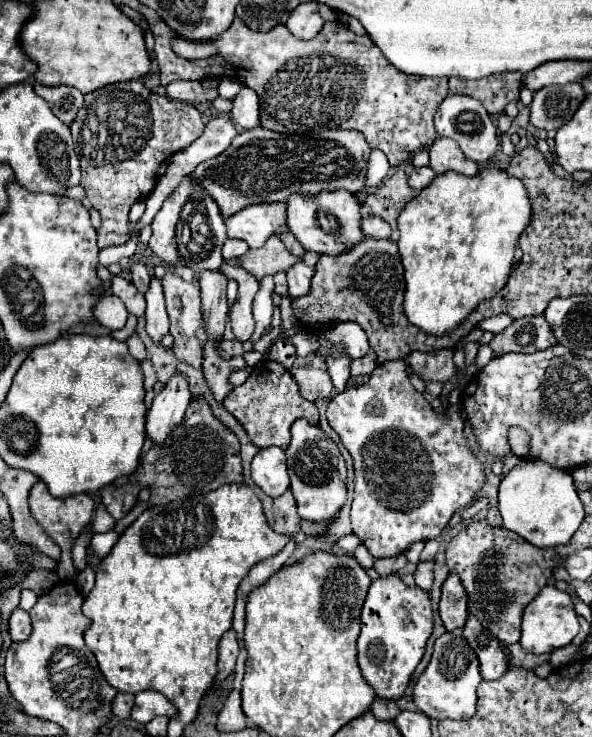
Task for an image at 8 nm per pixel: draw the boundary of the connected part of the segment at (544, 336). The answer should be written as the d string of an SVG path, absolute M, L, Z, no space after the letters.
M527 316L513 320L509 328L495 334L495 338L489 342L489 346L497 356L507 352L529 354L529 352L545 350L553 344L557 344L557 340L543 316Z

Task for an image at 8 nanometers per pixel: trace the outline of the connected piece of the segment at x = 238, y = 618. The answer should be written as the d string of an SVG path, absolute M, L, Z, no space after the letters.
M287 544L285 550L281 550L277 556L273 556L271 560L263 560L261 564L257 564L255 568L251 568L249 576L239 584L237 590L236 604L233 614L233 628L237 630L239 636L239 644L243 648L243 626L245 626L245 606L247 606L247 598L249 594L259 588L261 584L265 584L267 578L271 578L277 570L281 570L281 566L287 562L287 558L293 554L295 546Z

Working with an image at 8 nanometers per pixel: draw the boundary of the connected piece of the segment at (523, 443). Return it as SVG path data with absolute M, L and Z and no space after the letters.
M511 428L511 432L509 432L509 444L514 455L517 457L524 458L527 456L529 436L521 428Z

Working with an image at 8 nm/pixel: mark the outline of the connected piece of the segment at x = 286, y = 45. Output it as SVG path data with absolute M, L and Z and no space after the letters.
M153 18L149 22L151 32L155 36L155 58L159 62L159 74L161 74L161 84L167 86L173 80L207 80L207 78L231 78L237 80L249 88L253 88L259 96L261 102L261 114L259 120L263 128L275 130L275 132L289 132L289 134L299 134L299 132L313 132L315 128L353 128L359 130L369 148L379 148L385 152L389 158L391 166L399 166L405 160L409 160L415 152L423 150L425 146L431 146L433 140L437 138L433 118L439 108L439 104L453 94L467 94L479 100L489 114L503 114L505 106L509 102L519 102L519 90L521 90L521 76L519 72L509 72L503 76L487 76L481 80L463 80L463 78L451 78L455 84L461 80L461 88L451 90L449 78L427 78L427 76L409 76L399 72L383 54L381 50L373 44L373 40L365 36L351 34L353 30L345 28L341 22L325 22L323 30L313 38L313 40L299 40L295 38L283 24L271 28L269 32L255 32L243 24L243 20L233 20L231 26L219 34L213 40L207 40L203 44L215 44L217 54L205 60L187 60L181 58L173 52L171 44L173 40L181 40L161 18Z

